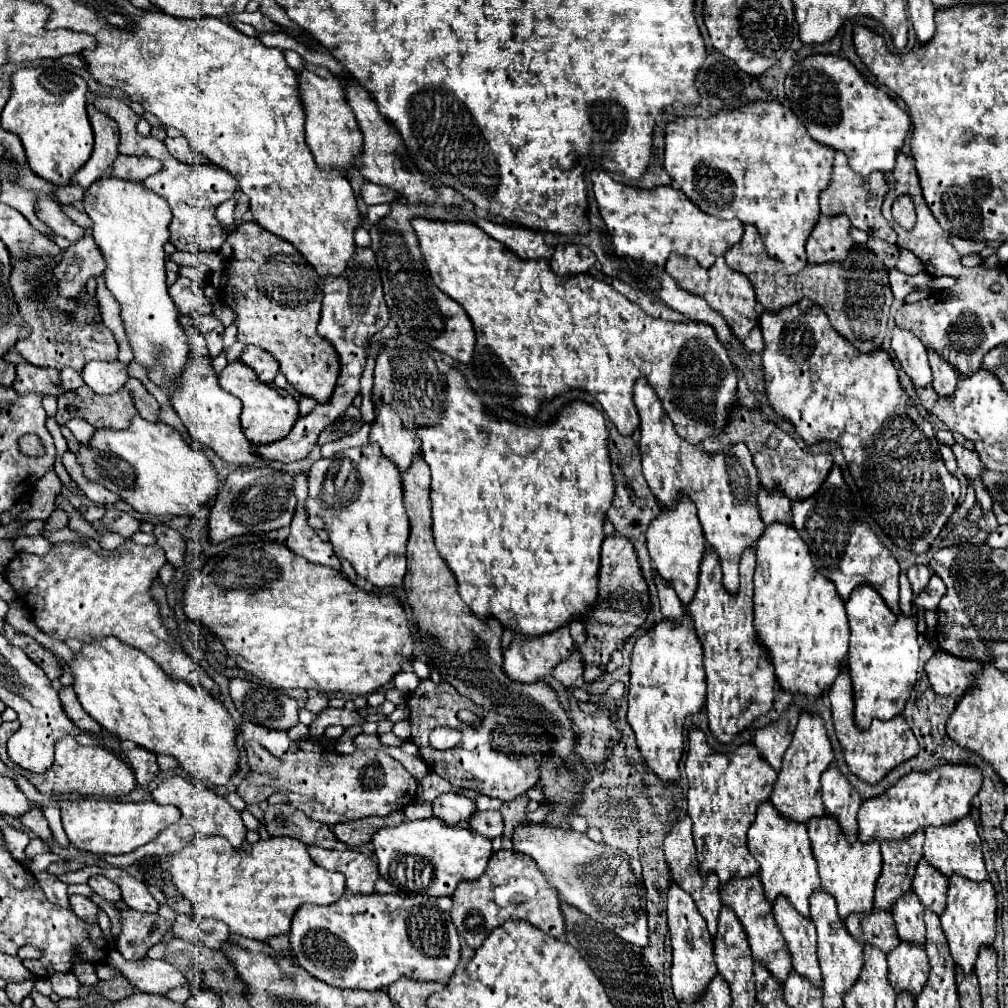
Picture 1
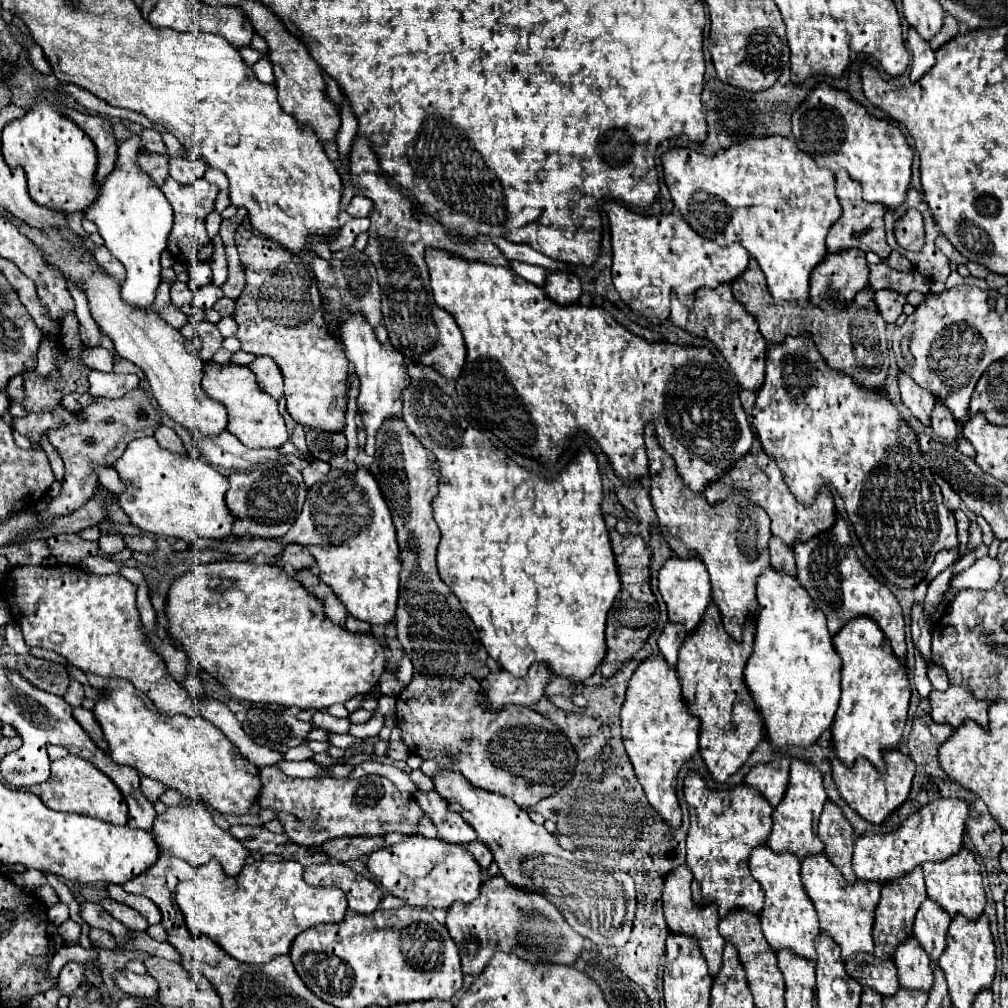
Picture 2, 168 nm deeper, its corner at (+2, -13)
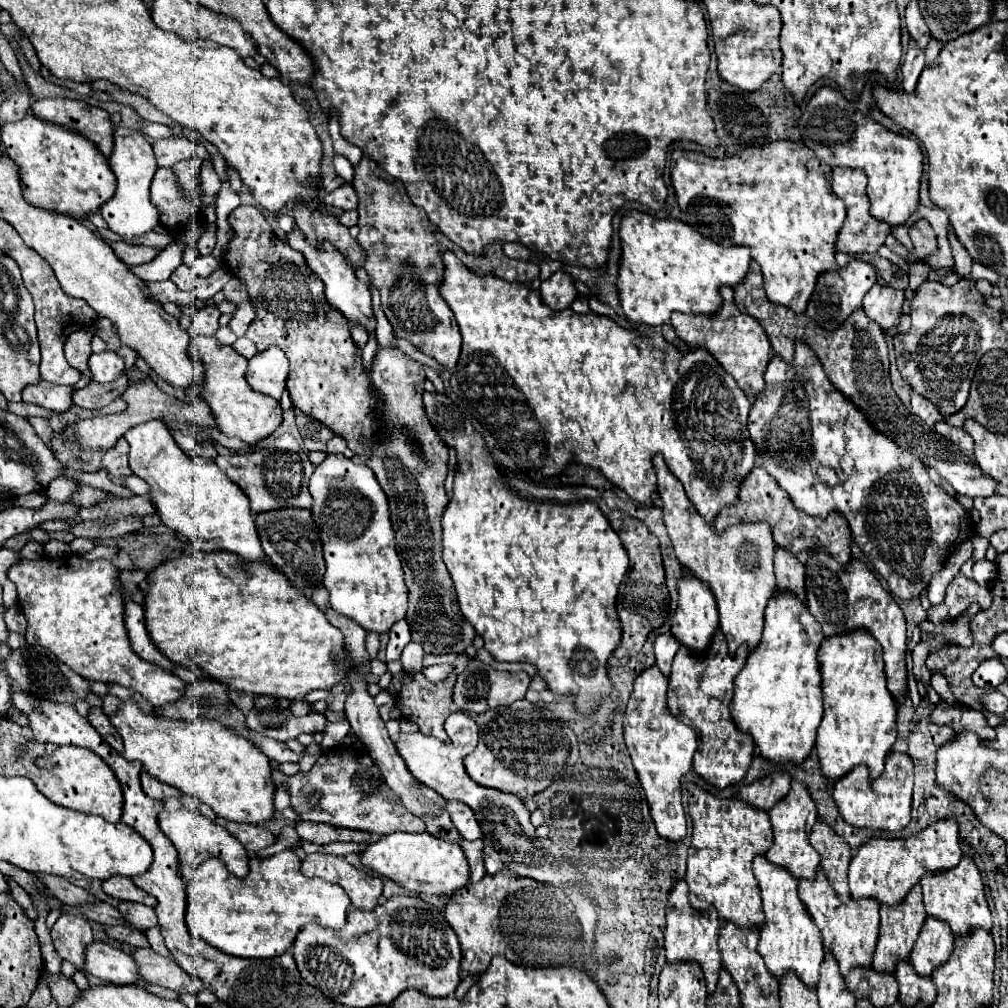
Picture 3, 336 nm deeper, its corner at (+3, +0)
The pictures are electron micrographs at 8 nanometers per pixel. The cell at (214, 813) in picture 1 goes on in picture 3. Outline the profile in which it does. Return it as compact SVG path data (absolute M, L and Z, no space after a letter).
M181 807L179 811L161 811L159 817L157 817L157 823L161 827L161 831L167 835L167 839L175 845L177 853L179 853L179 869L181 869L181 875L185 869L195 869L199 867L205 859L211 859L211 857L217 857L217 859L225 859L225 865L229 867L229 871L235 875L235 877L245 877L249 873L249 855L247 851L243 849L243 845L239 845L239 841L235 841L235 837L229 837L229 833L215 825L211 819L207 817L201 817L199 813L195 811L189 811L185 807Z

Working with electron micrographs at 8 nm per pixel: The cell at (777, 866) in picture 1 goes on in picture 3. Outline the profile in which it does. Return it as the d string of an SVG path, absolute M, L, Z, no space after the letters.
M765 857L755 859L753 873L761 889L763 911L765 911L765 927L761 929L757 951L763 957L767 971L777 981L781 981L791 971L809 989L815 989L819 983L819 965L825 953L823 953L823 943L819 941L819 929L811 925L807 909L803 909L803 903L797 897L797 881L793 877L787 877L787 873L783 873L781 869L775 869L771 863L765 861Z

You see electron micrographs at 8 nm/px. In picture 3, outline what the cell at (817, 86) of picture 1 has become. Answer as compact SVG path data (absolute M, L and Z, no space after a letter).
M821 87L813 99L805 105L799 121L803 143L815 151L815 155L835 167L863 169L869 177L867 195L871 201L869 213L877 221L885 221L891 227L905 225L919 205L919 183L923 175L923 153L915 139L887 131L873 119L865 117L847 103L847 99L829 87Z

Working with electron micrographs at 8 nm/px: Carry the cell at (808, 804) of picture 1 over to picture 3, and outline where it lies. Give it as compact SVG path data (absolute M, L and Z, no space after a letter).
M791 781L791 791L787 793L787 797L783 801L779 801L779 805L775 805L775 809L771 809L769 813L771 825L773 825L773 847L767 851L767 861L771 861L777 867L787 869L795 879L813 879L817 873L817 865L819 865L819 855L815 855L815 849L811 849L809 845L809 835L811 835L811 827L817 821L817 813L815 813L815 803L807 791L807 787L799 781Z

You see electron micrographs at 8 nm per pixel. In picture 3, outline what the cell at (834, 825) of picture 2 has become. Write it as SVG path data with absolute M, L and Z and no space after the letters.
M817 821L813 825L809 843L819 853L819 857L821 857L819 867L825 873L827 881L831 883L833 891L837 893L841 903L847 903L849 901L849 893L847 893L847 867L849 867L849 861L851 861L851 849L823 821Z

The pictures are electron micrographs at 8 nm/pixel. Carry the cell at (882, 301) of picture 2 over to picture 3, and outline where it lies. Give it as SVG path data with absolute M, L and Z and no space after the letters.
M875 283L863 299L863 311L883 331L889 331L899 327L903 299L903 291Z

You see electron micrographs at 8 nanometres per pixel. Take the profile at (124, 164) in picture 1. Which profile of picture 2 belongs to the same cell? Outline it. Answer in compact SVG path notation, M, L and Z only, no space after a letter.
M138 154L138 168L150 176L156 186L162 186L168 176L168 156L160 154Z

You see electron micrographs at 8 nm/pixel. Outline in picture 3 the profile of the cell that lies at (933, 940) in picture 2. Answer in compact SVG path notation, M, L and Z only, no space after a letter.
M927 917L927 925L915 943L911 953L911 965L917 975L931 977L931 973L941 967L953 953L955 937L951 937L951 929L943 925L943 921L935 921Z

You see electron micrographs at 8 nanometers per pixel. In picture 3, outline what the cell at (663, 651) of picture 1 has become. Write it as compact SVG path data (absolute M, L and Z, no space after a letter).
M657 667L645 669L635 679L635 689L625 711L625 743L659 837L671 843L683 841L687 835L687 817L681 805L681 779L691 771L697 735L691 727L671 717L667 709L667 677Z

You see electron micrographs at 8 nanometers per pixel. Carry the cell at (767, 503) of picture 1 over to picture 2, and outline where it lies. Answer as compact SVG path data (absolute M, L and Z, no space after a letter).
M772 536L770 542L770 556L772 556L772 566L788 572L788 574L794 574L796 572L796 564L794 564L794 554L792 554L792 548L786 546L780 538Z

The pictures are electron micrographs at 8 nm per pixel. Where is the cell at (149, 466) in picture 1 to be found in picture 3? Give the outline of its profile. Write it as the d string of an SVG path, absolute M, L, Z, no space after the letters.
M159 419L135 425L135 429L129 429L123 437L131 445L129 467L137 477L151 485L149 497L153 497L157 513L169 529L183 533L191 543L197 539L219 539L221 549L235 553L241 563L267 559L259 545L245 493L215 465L213 459L193 459L183 453L167 425Z

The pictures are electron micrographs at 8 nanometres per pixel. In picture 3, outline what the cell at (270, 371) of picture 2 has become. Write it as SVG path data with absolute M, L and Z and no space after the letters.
M271 347L267 349L267 353L257 353L255 357L249 359L245 377L253 391L281 399L285 391L287 373L289 365L285 353L279 347Z

